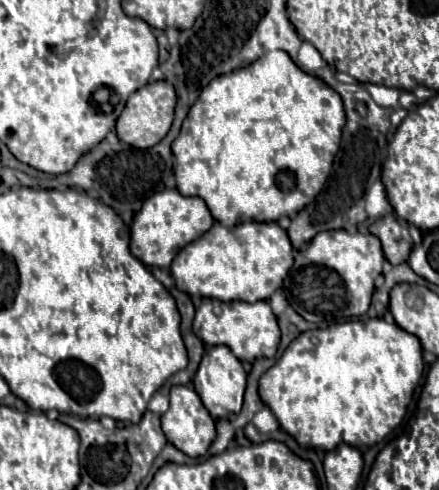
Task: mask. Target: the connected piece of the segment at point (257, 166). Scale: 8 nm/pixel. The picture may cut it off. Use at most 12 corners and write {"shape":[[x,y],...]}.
{"shape":[[285,51],[213,79],[175,181],[229,227],[309,205],[341,97]]}

